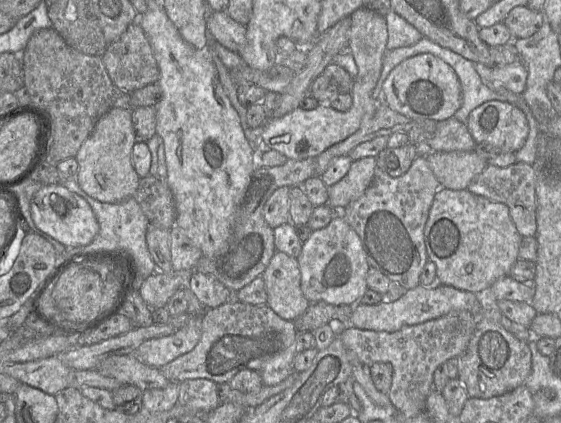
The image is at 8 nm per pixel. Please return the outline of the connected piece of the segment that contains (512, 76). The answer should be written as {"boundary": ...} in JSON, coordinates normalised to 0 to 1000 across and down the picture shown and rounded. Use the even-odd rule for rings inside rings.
{"boundary":[[[930,147],[881,158],[863,154],[847,156],[850,156],[850,173],[857,180],[861,194],[889,191],[907,215],[923,225],[930,225],[938,208],[941,168]]]}

